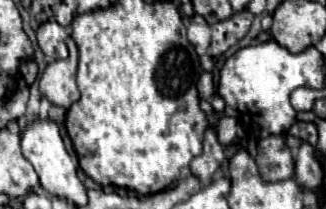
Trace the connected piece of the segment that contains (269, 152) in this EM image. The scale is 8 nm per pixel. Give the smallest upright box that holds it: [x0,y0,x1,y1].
[255,136,295,182]

